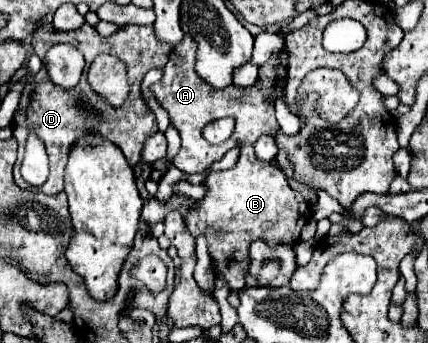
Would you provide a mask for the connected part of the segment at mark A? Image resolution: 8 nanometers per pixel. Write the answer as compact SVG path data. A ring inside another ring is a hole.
M185 35L183 41L173 47L169 63L163 67L163 79L155 83L151 89L157 97L157 101L169 111L171 123L181 135L181 151L175 155L173 165L181 169L183 173L201 173L205 171L213 161L219 161L229 149L235 145L255 143L261 135L275 137L279 131L279 123L275 119L275 107L273 101L267 97L269 91L273 91L277 81L277 65L279 65L279 53L273 53L271 59L259 67L259 79L253 87L237 87L227 85L223 89L211 87L207 81L203 81L195 71L195 59L197 59L197 41L191 35ZM221 117L233 117L235 119L235 131L233 135L223 141L221 145L211 145L203 139L201 131L207 123L221 119Z

